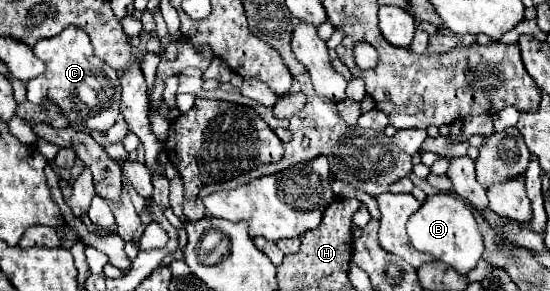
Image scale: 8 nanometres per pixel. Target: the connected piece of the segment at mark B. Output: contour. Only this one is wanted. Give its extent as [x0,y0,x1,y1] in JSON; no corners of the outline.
[407,193,483,273]

